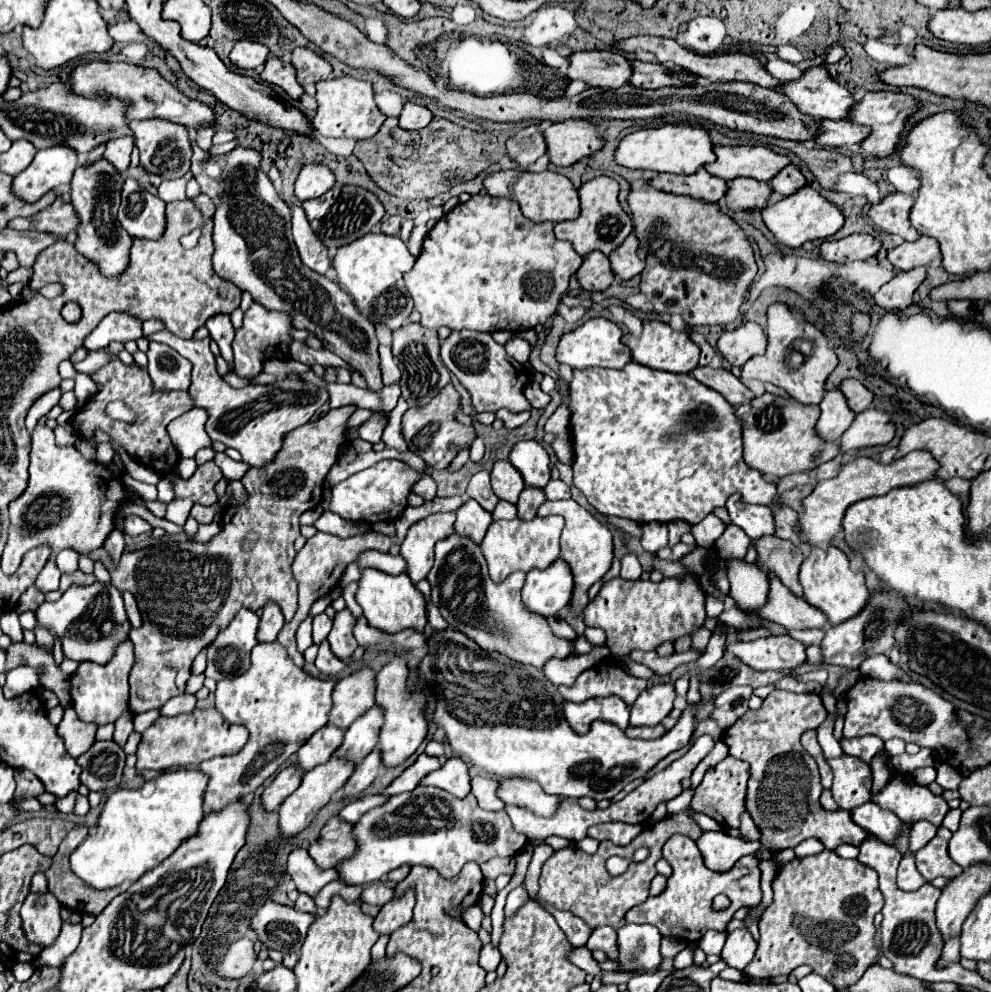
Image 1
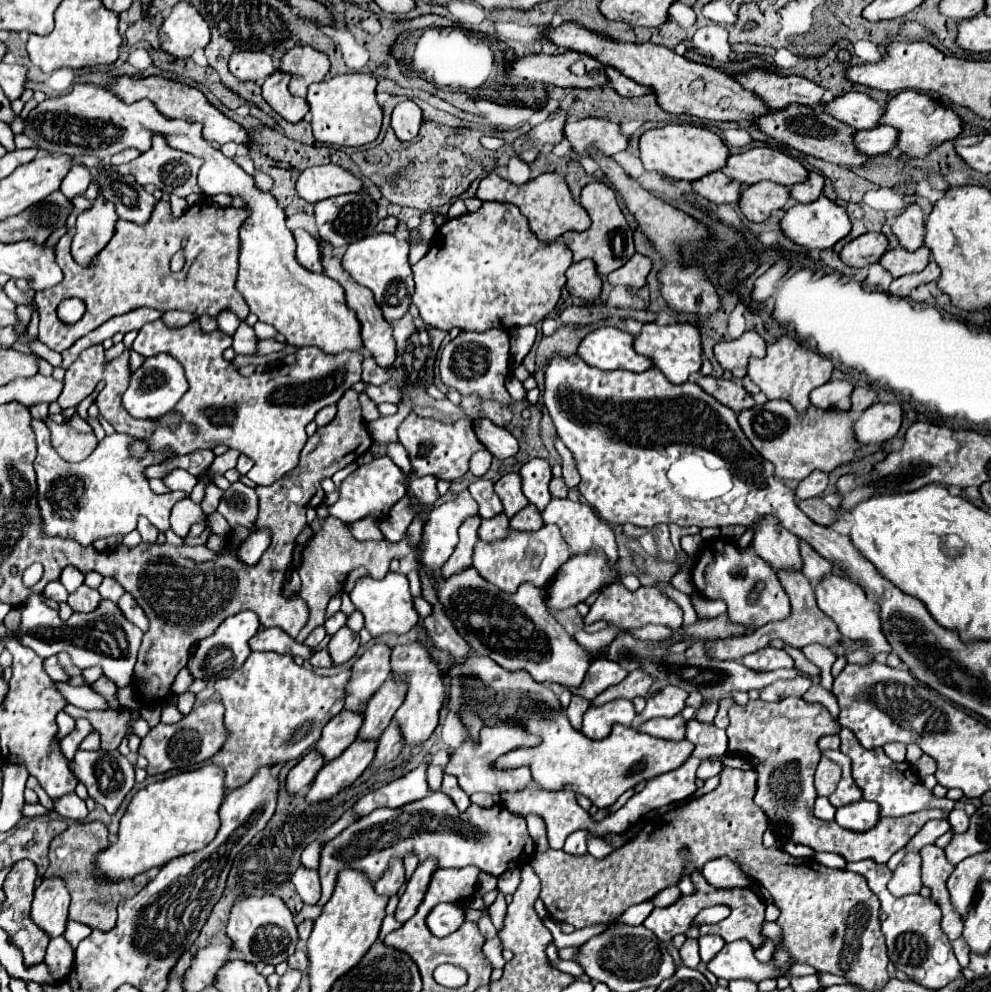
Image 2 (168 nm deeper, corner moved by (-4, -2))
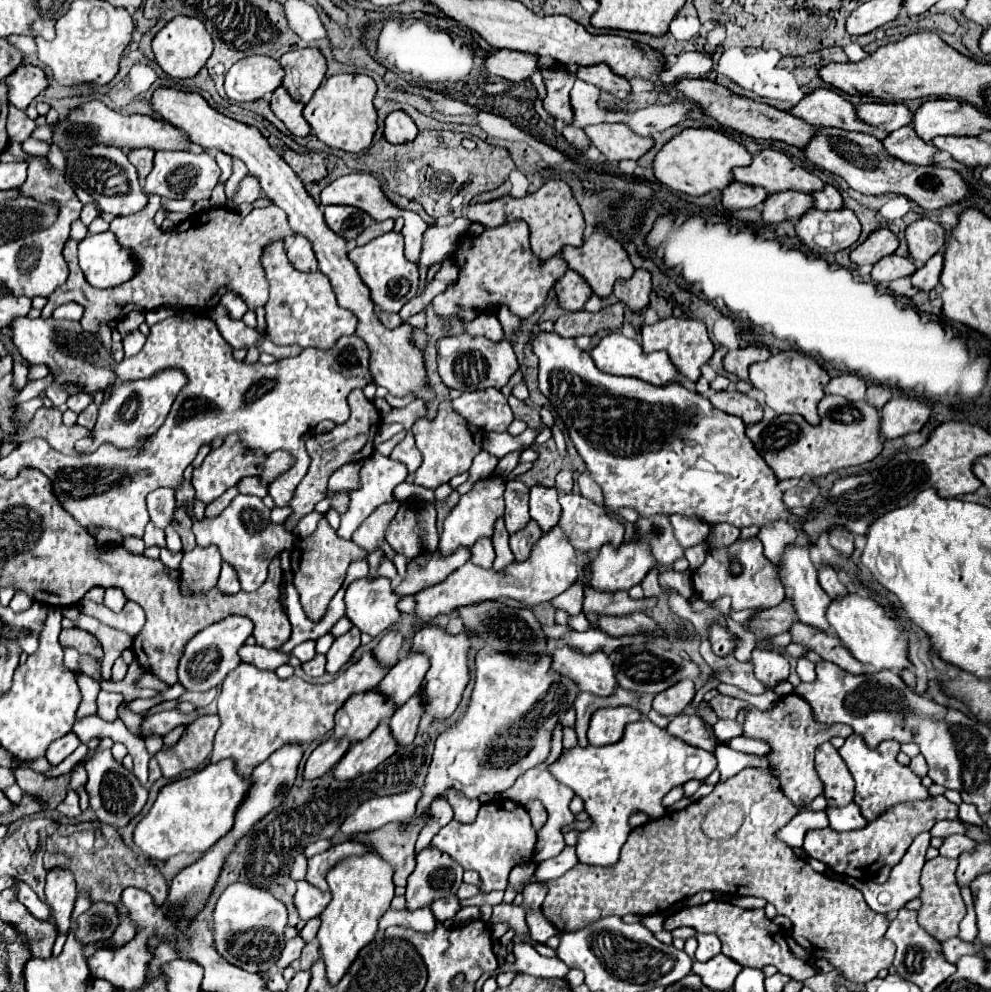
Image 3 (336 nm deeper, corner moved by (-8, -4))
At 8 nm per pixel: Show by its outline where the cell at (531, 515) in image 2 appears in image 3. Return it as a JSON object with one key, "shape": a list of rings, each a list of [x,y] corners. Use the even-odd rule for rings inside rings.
{"shape":[[[530,520],[526,524],[526,528],[522,532],[516,532],[510,536],[510,550],[514,554],[514,560],[522,562],[530,556],[530,548],[540,540],[542,530],[538,524],[534,524],[534,520]]]}

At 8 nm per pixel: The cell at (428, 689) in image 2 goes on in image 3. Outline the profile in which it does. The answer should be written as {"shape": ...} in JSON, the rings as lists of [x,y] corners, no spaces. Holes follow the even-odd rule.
{"shape":[[[426,626],[414,636],[412,652],[424,652],[430,656],[430,670],[422,684],[422,696],[426,702],[426,712],[432,714],[434,718],[448,718],[460,704],[462,692],[470,680],[468,650],[470,650],[468,634],[452,636],[440,626]]]}

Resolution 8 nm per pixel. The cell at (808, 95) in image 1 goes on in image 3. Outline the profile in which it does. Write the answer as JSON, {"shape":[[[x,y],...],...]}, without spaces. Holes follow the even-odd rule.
{"shape":[[[882,102],[862,104],[856,108],[856,114],[866,124],[882,128],[886,132],[894,132],[902,126],[912,124],[912,116],[914,116],[904,104],[882,104]]]}

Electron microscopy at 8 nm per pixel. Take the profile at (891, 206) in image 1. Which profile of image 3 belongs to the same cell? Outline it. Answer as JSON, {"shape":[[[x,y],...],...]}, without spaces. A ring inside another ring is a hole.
{"shape":[[[920,218],[906,230],[910,258],[922,266],[946,244],[946,230],[930,218]]]}

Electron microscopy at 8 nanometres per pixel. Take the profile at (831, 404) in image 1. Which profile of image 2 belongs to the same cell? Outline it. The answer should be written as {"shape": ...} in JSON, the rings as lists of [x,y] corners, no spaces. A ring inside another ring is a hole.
{"shape":[[[834,380],[834,382],[826,382],[820,388],[812,390],[810,400],[816,408],[820,410],[850,410],[850,392],[854,390],[854,386],[846,380]]]}

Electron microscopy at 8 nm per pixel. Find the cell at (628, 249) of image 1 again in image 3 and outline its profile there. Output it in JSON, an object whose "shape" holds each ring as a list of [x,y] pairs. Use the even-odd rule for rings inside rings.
{"shape":[[[636,270],[634,276],[626,282],[616,282],[614,286],[614,296],[624,302],[632,312],[640,314],[642,308],[648,306],[648,298],[650,298],[650,274],[646,270]]]}

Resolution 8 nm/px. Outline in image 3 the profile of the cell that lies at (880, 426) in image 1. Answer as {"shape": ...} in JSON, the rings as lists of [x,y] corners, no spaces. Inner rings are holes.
{"shape":[[[892,398],[882,408],[882,436],[884,438],[900,438],[910,432],[920,432],[932,416],[932,404],[918,398]]]}

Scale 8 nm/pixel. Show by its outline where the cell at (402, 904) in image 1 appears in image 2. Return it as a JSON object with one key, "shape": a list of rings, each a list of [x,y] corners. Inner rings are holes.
{"shape":[[[426,860],[422,864],[418,864],[418,868],[412,874],[412,878],[408,880],[406,892],[400,896],[398,908],[394,912],[394,918],[398,918],[400,924],[408,922],[416,914],[416,908],[420,906],[420,902],[422,902],[422,898],[426,894],[426,888],[428,888],[428,882],[430,882],[430,876],[432,876],[434,870],[436,870],[434,860]]]}

